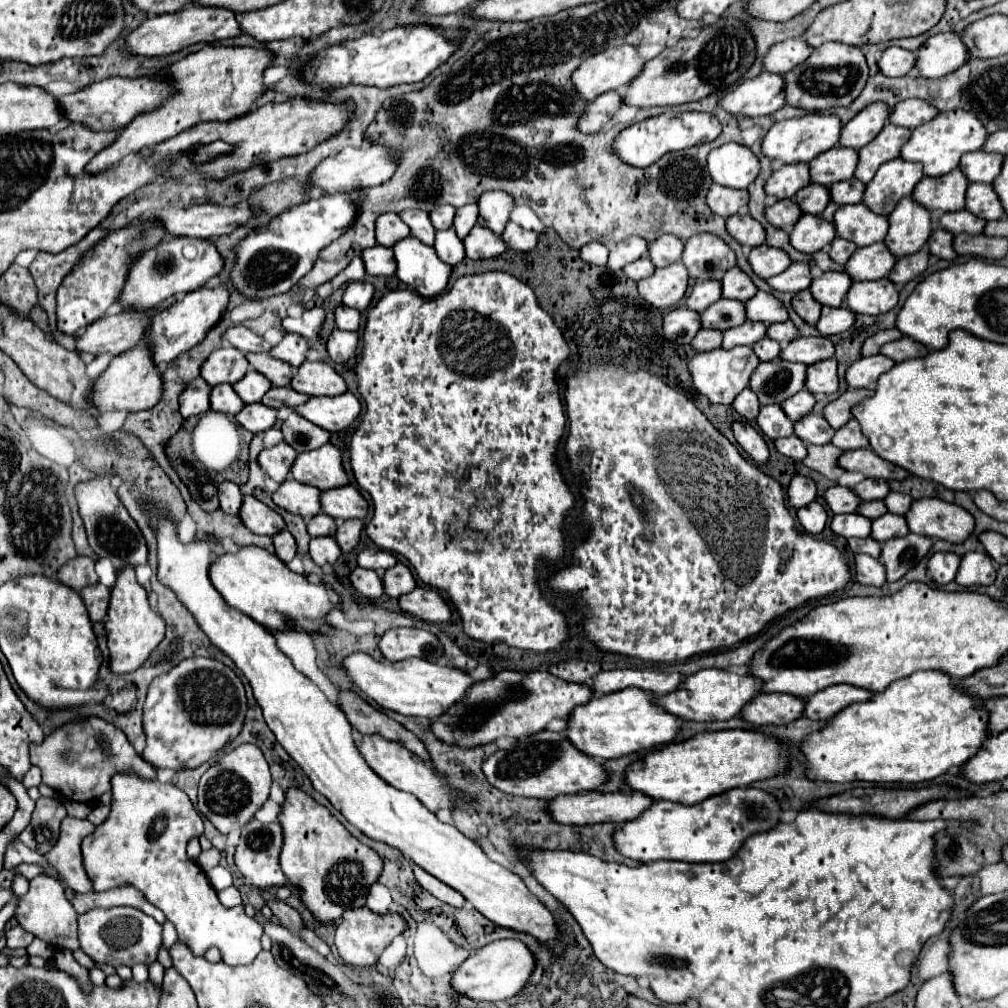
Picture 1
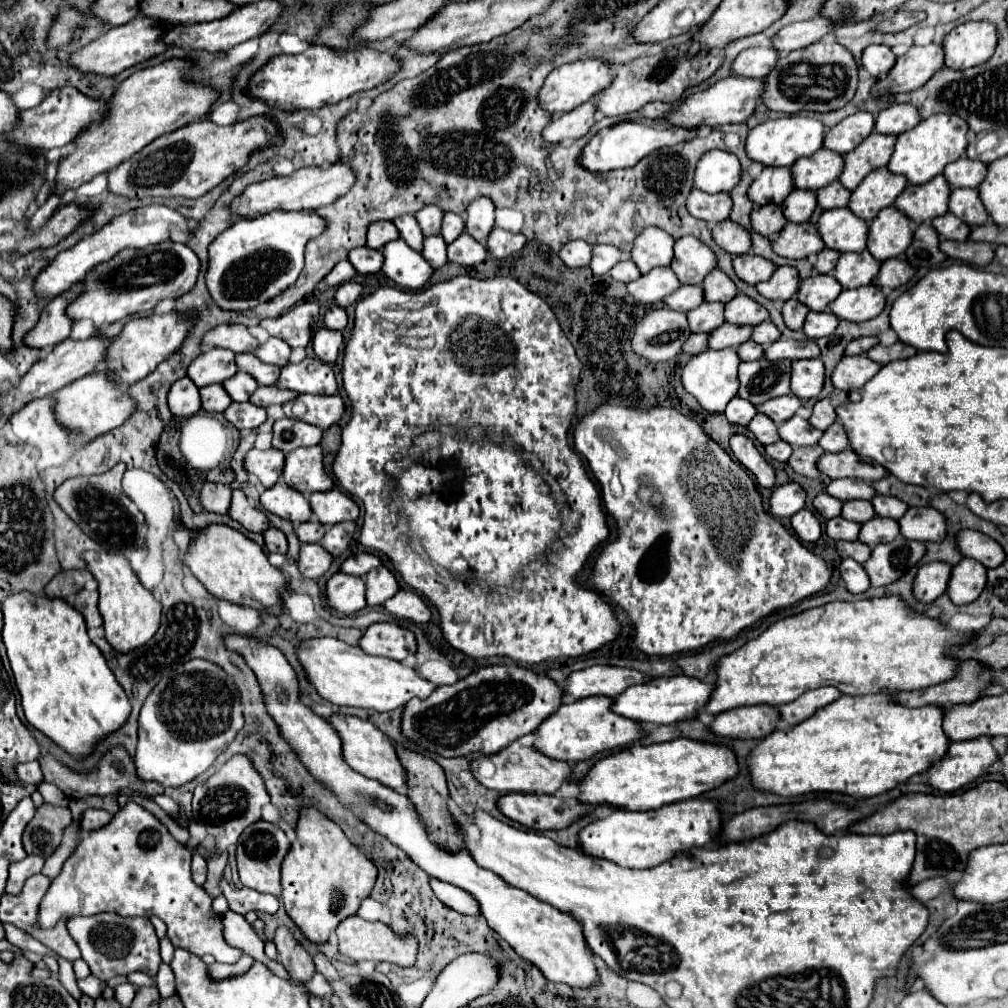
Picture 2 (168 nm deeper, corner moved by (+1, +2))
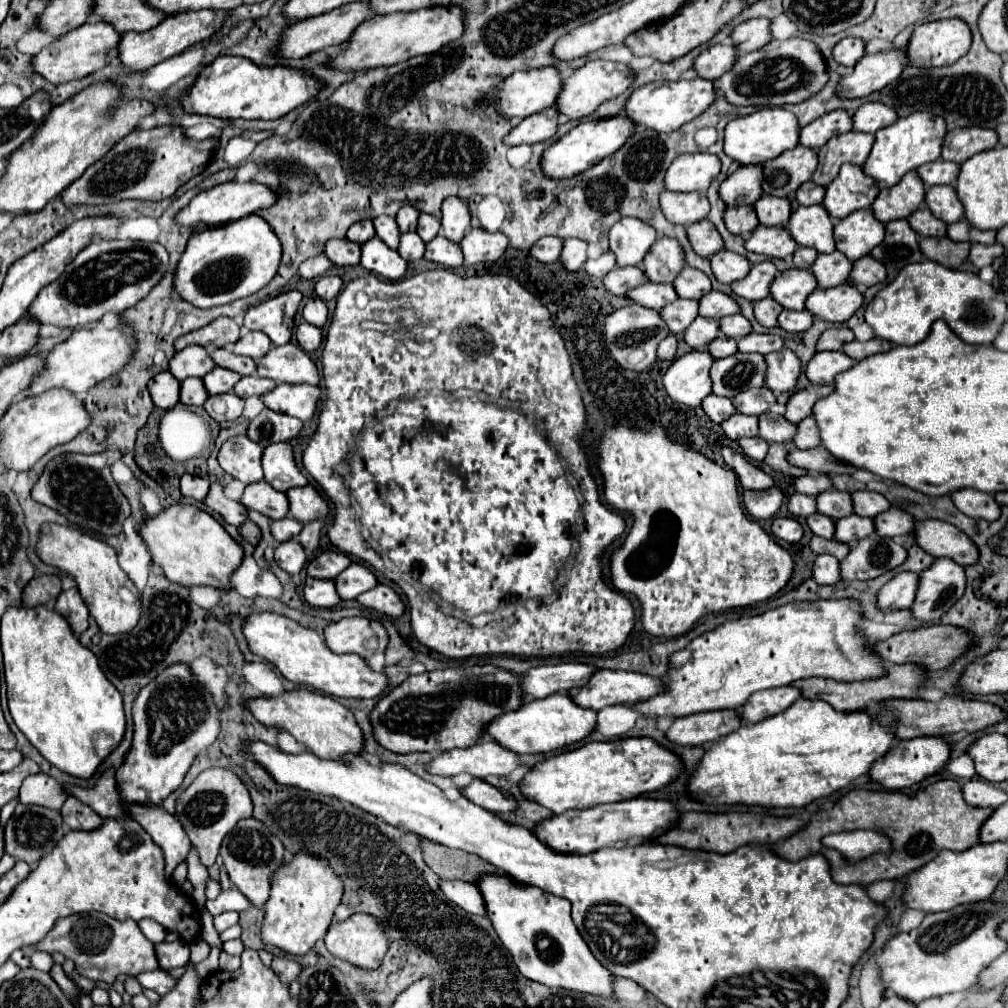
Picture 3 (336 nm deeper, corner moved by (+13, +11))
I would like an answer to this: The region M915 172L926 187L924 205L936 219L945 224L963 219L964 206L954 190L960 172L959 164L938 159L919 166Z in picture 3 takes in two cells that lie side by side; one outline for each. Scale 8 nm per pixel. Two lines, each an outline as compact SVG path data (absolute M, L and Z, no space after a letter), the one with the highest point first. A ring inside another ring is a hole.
M938 159L929 164L923 164L916 168L918 178L925 187L940 185L955 185L960 172L960 165L950 161Z
M940 185L925 189L924 205L929 208L936 219L952 224L963 219L964 206L962 206L954 185Z

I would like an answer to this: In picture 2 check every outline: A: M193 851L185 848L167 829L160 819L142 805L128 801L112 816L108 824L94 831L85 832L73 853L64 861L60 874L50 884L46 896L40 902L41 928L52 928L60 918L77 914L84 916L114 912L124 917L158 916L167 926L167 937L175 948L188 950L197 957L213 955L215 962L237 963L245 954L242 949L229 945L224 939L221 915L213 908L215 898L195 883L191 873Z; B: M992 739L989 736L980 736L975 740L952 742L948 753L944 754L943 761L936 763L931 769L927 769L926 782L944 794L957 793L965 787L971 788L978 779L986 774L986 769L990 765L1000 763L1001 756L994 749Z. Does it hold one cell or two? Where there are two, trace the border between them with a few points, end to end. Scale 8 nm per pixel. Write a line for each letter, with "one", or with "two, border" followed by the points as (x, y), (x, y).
A: one
B: one

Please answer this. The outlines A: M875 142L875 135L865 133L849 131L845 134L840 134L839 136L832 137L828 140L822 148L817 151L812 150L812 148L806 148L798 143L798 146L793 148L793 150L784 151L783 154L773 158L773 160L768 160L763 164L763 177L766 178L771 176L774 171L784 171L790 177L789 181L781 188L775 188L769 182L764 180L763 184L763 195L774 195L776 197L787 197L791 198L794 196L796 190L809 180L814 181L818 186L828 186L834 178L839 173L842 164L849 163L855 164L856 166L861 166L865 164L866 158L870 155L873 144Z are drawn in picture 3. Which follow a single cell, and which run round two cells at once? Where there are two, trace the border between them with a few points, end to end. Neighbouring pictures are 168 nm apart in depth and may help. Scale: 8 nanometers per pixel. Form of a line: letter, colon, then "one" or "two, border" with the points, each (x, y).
A: two, border (817, 151), (817, 166), (811, 175), (811, 179)

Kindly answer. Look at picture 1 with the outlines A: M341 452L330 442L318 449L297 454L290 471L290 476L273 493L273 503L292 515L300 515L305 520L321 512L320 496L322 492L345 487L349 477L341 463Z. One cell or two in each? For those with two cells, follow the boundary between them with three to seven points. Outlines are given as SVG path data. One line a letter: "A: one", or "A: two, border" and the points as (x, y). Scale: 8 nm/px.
A: two, border (290, 476), (305, 485), (312, 485), (322, 491)

